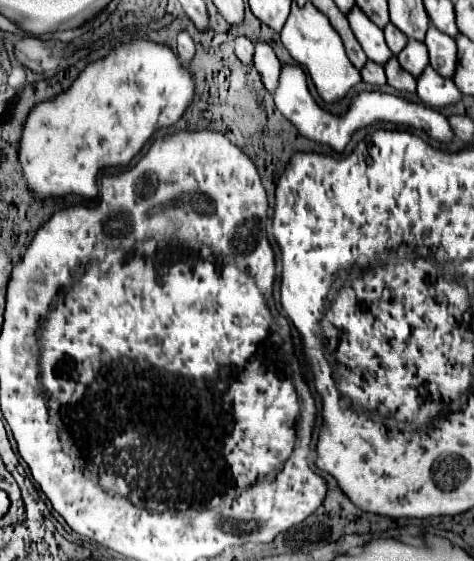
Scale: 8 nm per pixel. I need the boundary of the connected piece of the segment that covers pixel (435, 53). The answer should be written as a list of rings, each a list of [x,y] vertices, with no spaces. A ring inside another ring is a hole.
[[[431,25],[427,29],[425,45],[429,49],[429,65],[441,75],[441,77],[453,77],[455,73],[455,63],[457,63],[457,47],[455,39],[441,33]]]

